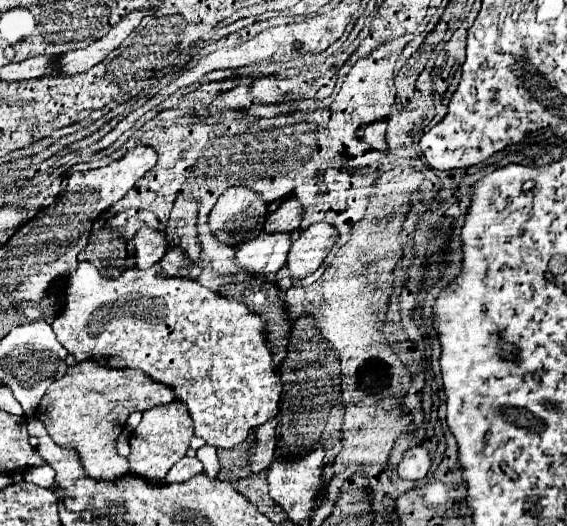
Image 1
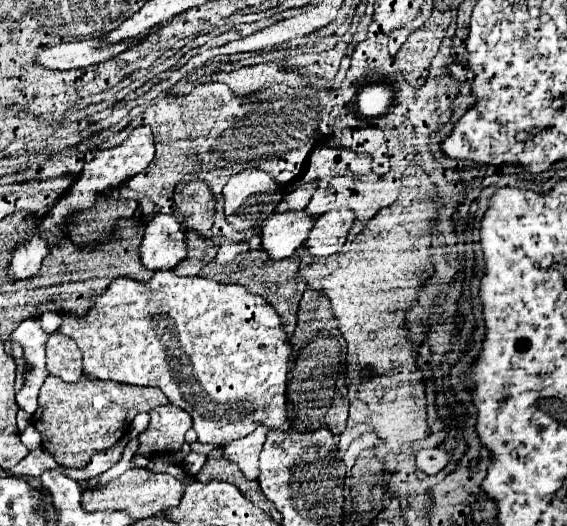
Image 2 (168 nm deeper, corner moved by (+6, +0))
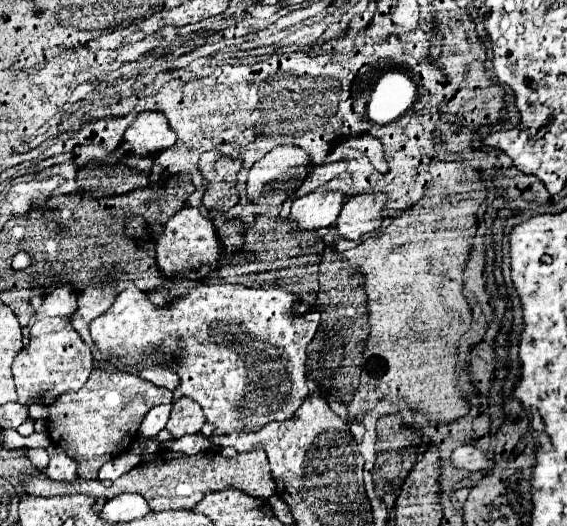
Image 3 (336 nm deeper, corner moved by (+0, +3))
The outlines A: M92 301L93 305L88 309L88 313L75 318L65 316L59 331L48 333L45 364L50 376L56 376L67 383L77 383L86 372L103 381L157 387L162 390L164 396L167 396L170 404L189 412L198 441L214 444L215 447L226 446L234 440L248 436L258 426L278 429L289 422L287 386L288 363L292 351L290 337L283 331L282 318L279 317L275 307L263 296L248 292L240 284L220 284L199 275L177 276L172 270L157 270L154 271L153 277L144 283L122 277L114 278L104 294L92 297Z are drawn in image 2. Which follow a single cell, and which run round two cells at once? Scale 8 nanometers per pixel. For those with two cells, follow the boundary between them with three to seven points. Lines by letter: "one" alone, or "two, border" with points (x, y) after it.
A: two, border (58, 331), (68, 335), (74, 341), (80, 351), (82, 367), (85, 371)

